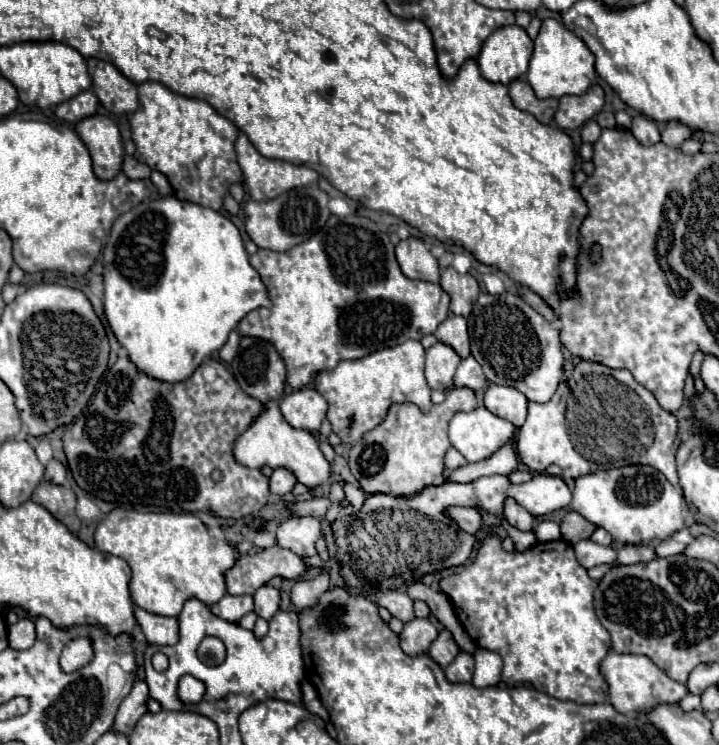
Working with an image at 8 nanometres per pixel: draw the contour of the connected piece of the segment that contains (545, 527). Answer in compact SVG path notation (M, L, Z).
M543 520L539 522L539 540L541 542L551 542L551 540L559 540L559 524L551 522L551 520Z

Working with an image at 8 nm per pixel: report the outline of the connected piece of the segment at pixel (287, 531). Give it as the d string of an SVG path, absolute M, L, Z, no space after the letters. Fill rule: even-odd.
M313 516L289 518L277 526L277 544L303 556L307 566L321 566L321 558L317 554L317 540L321 536L321 520Z

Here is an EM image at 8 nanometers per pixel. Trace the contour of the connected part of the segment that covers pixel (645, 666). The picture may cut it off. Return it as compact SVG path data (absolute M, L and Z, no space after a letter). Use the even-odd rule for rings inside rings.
M611 650L607 658L601 662L601 670L609 684L609 702L621 714L651 712L655 704L677 704L687 694L685 684L671 680L663 670L653 664L653 660L647 660L647 656L617 654Z

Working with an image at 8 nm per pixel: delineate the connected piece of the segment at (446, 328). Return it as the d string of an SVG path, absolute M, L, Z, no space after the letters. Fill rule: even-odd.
M449 316L445 322L441 322L435 332L435 338L441 344L451 346L461 358L469 356L469 332L463 316Z

